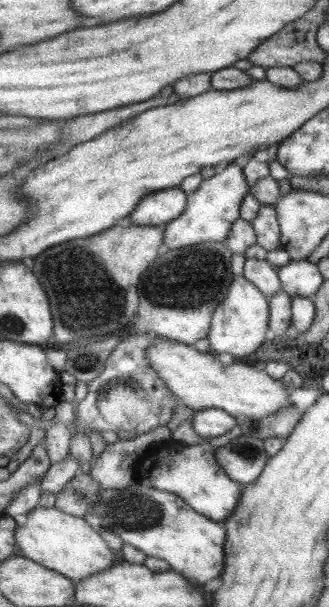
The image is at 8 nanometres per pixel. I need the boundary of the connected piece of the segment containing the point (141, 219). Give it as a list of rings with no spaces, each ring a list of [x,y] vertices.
[[[179,186],[149,195],[131,215],[139,226],[166,226],[182,215],[187,206],[187,193]]]

